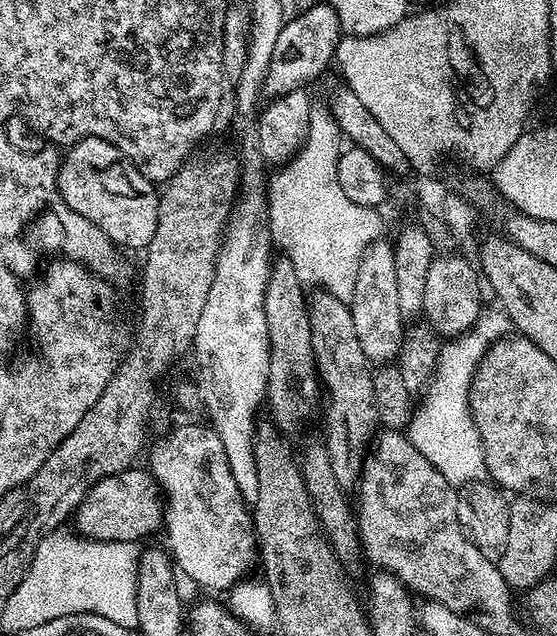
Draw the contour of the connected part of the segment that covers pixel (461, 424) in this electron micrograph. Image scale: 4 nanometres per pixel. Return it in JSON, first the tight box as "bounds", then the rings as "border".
{"bounds":[405,309,509,484],"border":[[[494,309],[481,313],[470,330],[442,343],[439,359],[435,361],[435,375],[422,391],[411,416],[411,425],[405,431],[417,452],[421,452],[421,456],[425,456],[425,460],[429,460],[429,464],[433,464],[437,472],[452,484],[470,484],[488,477],[481,436],[471,419],[467,397],[483,353],[509,330],[507,315],[502,309]]]}

